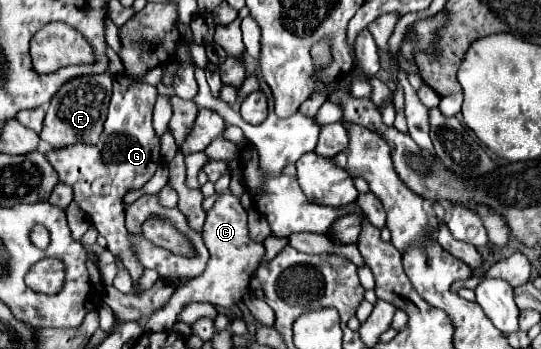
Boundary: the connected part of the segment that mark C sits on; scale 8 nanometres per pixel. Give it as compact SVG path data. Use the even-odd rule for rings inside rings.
M223 175L215 183L215 193L217 193L215 205L207 211L207 219L203 225L203 239L205 239L205 247L209 249L207 267L199 277L193 277L175 289L169 303L163 309L155 311L147 319L147 323L145 323L147 331L169 331L173 327L177 315L181 313L181 309L193 301L195 303L213 303L223 309L239 303L243 293L249 287L249 275L257 269L259 261L265 255L263 243L255 243L249 237L247 211L243 209L241 201L237 197L233 197L229 191L229 175Z

